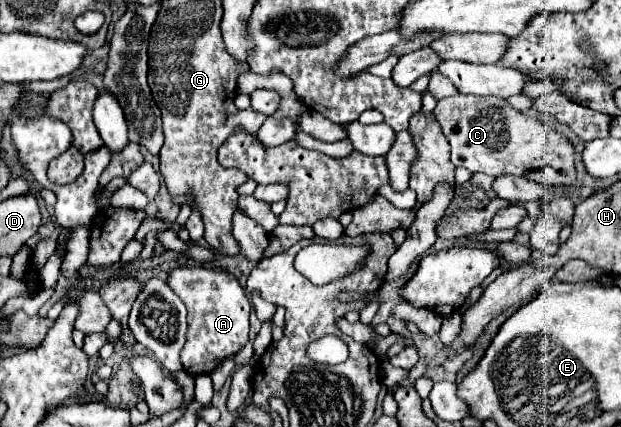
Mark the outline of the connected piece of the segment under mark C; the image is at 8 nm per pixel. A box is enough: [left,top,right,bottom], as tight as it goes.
[433,95,577,189]

